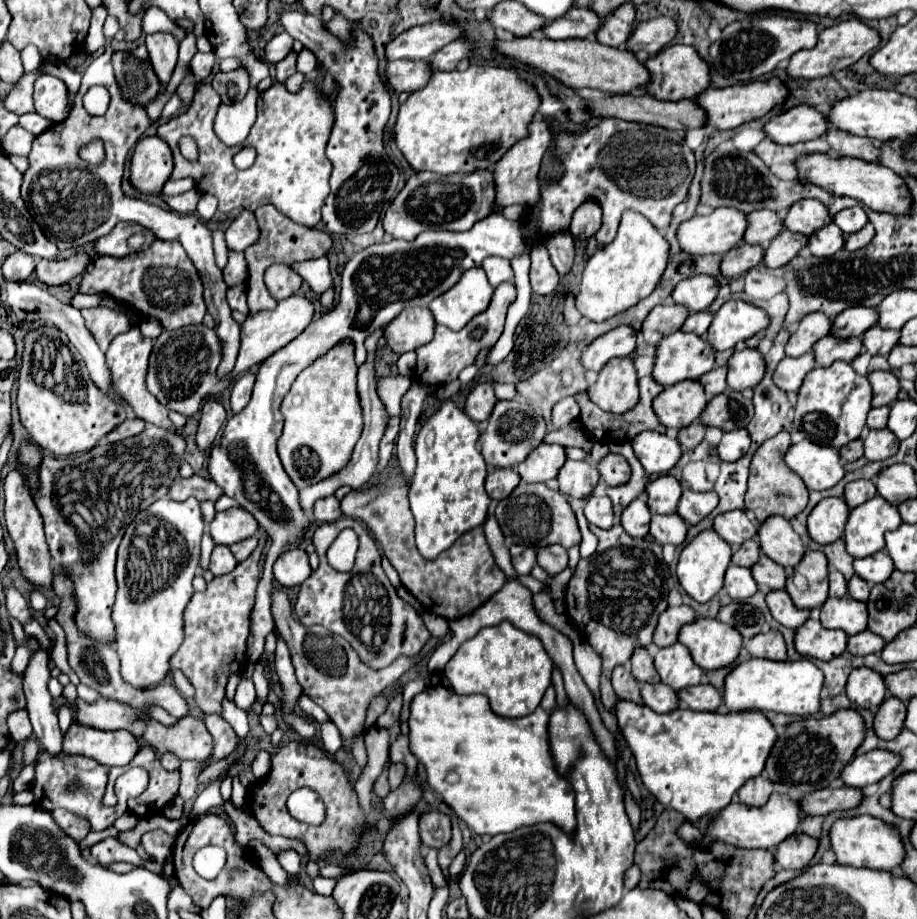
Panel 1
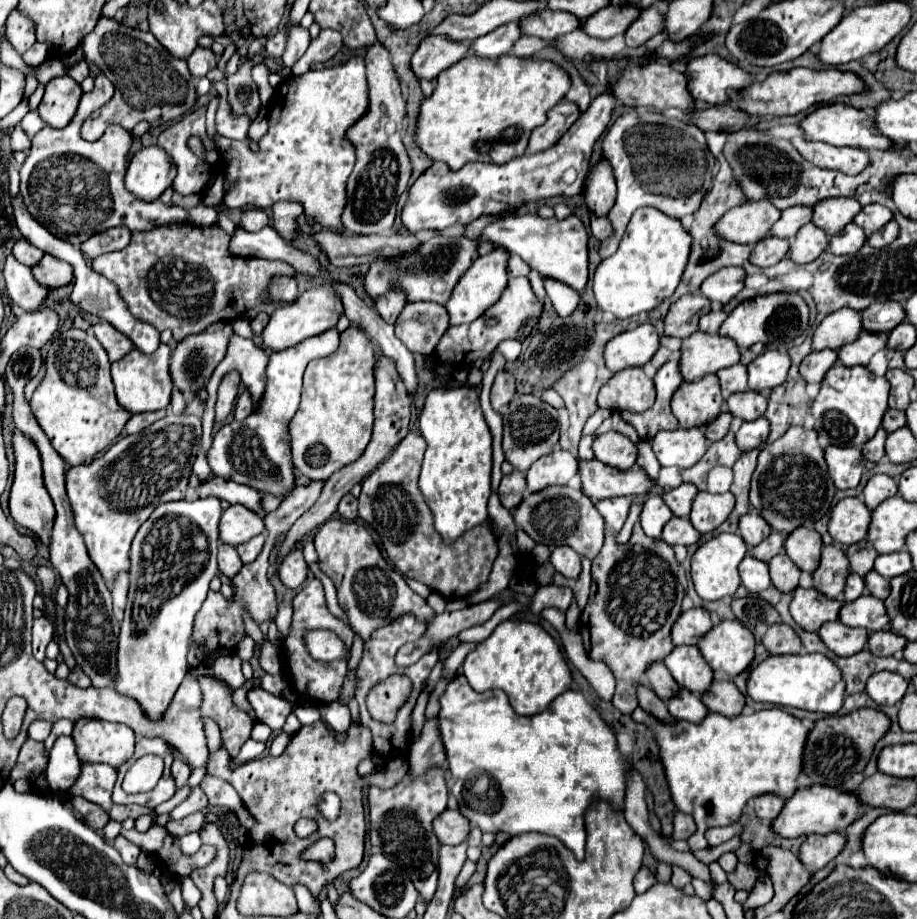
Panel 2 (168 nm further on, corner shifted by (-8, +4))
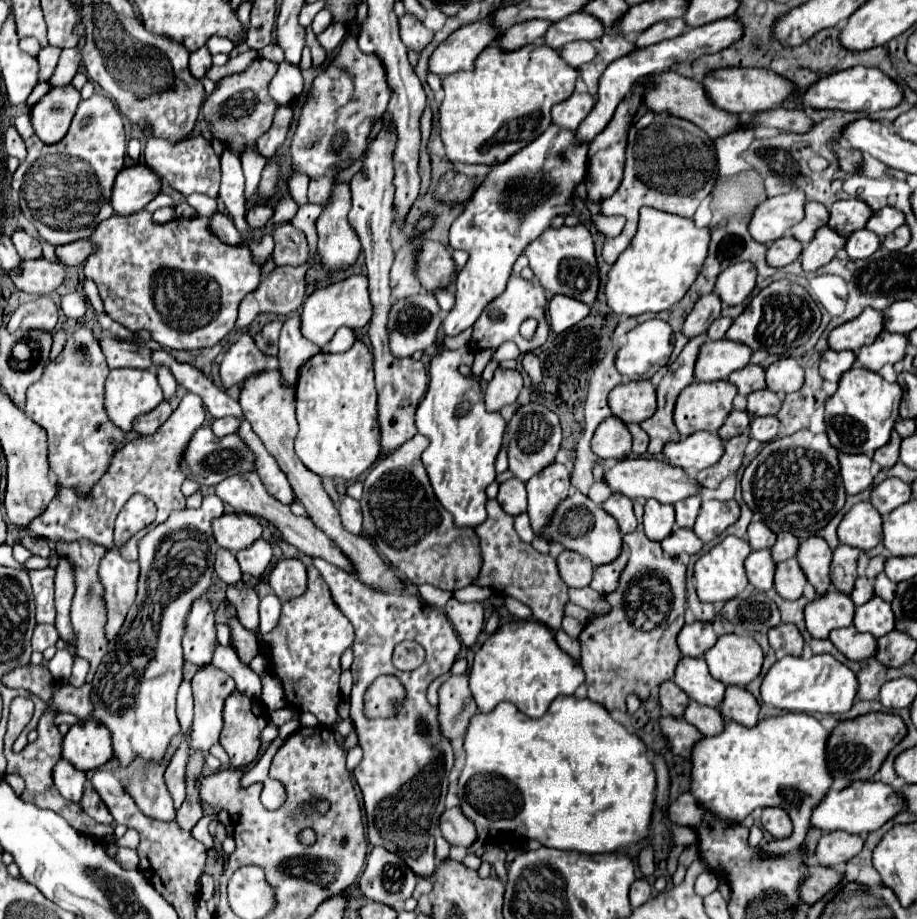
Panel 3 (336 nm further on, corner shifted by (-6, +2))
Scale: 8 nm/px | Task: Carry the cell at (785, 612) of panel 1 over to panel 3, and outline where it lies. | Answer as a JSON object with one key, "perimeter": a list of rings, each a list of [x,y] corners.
{"perimeter":[[[830,589],[820,599],[808,603],[806,607],[806,627],[816,639],[828,639],[830,631],[840,627],[850,627],[854,619],[856,605],[852,599],[836,589]]]}

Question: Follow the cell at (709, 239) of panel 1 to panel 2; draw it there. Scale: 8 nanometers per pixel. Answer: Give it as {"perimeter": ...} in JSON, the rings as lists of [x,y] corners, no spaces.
{"perimeter":[[[748,201],[726,211],[714,225],[714,231],[720,239],[754,245],[768,235],[772,223],[780,217],[780,211],[770,201]]]}

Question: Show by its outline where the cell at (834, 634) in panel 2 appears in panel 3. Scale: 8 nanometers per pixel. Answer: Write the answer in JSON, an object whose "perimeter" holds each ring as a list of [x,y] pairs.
{"perimeter":[[[856,627],[832,631],[830,641],[852,661],[864,661],[876,655],[876,637],[870,633],[860,633]]]}

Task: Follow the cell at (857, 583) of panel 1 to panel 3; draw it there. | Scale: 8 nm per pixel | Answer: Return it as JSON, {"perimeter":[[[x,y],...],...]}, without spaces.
{"perimeter":[[[880,573],[880,575],[876,577],[876,581],[874,581],[874,593],[890,603],[890,601],[894,599],[894,591],[896,591],[896,583],[890,581],[884,573]]]}

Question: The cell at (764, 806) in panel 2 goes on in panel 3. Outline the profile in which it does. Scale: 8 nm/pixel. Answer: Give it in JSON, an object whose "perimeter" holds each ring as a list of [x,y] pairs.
{"perimeter":[[[768,807],[762,811],[760,817],[764,829],[774,837],[774,839],[786,839],[792,835],[792,823],[790,817],[786,815],[784,809],[780,807]]]}

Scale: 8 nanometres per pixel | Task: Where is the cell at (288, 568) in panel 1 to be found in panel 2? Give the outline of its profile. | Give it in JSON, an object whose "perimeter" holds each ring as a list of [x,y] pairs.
{"perimeter":[[[294,549],[280,567],[280,579],[286,587],[296,589],[306,581],[306,575],[308,575],[308,563],[304,561],[302,549]]]}

